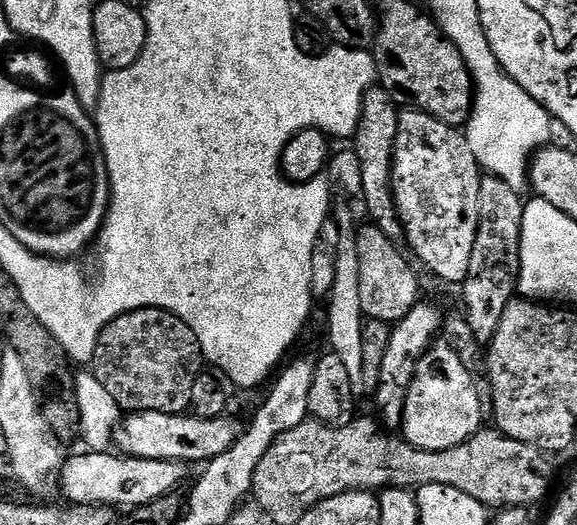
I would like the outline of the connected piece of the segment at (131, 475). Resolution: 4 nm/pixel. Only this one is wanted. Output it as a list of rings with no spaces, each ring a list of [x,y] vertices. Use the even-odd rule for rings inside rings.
[[[82,452],[66,459],[63,469],[57,475],[57,482],[63,485],[63,494],[68,503],[77,506],[147,506],[154,507],[157,500],[166,494],[174,494],[187,478],[186,462],[169,460],[145,460],[124,456],[119,452],[96,454]]]

